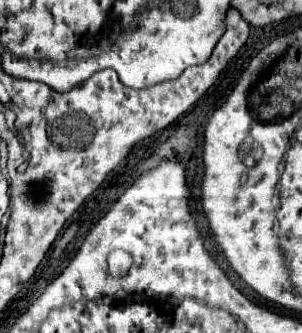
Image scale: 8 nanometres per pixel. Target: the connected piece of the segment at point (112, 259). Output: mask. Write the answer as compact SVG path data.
M111 249L107 255L107 275L113 275L117 279L125 277L133 265L133 255L123 249Z

